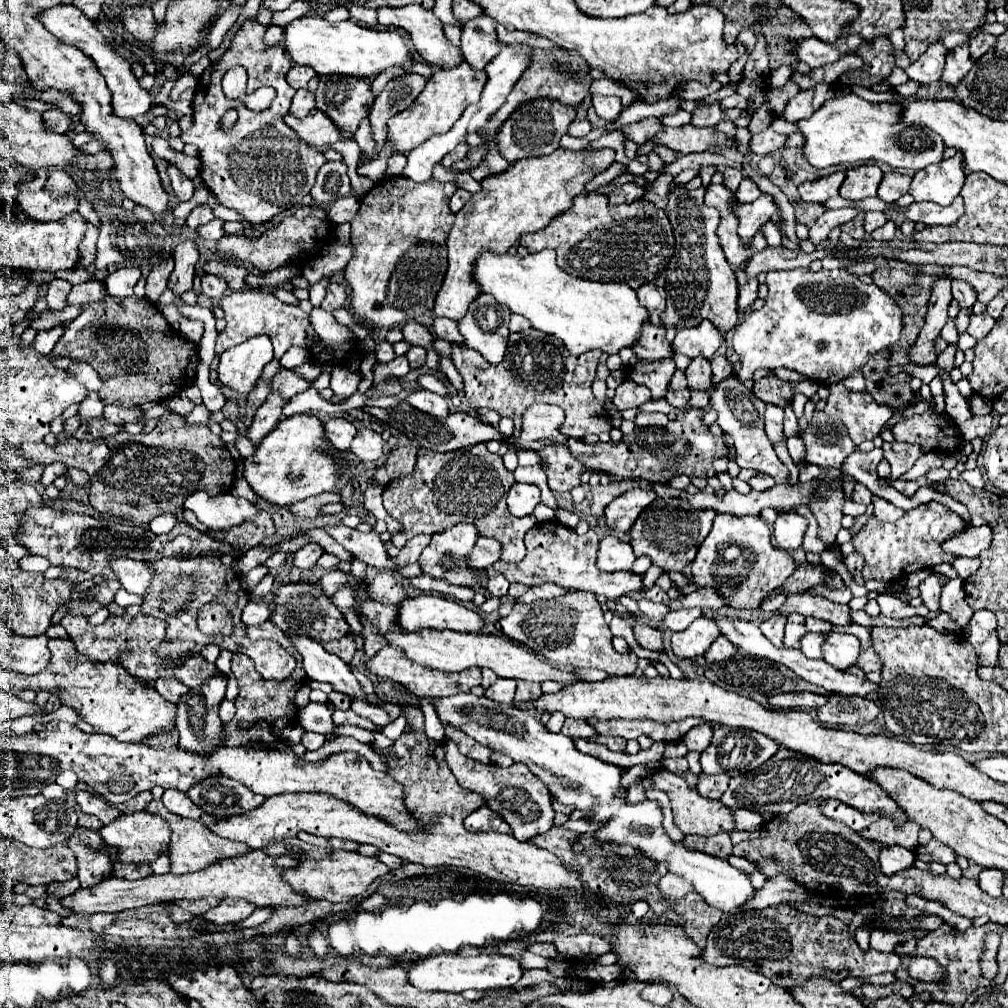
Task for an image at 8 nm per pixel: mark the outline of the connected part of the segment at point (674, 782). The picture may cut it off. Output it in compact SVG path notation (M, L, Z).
M660 770L660 776L650 776L644 780L648 790L650 788L660 788L668 794L672 802L672 814L674 814L674 824L684 832L684 834L696 834L696 836L714 836L720 832L732 832L734 830L734 816L732 812L722 804L722 802L712 802L708 798L700 798L694 790L688 788L684 778L678 774L672 774L668 770Z

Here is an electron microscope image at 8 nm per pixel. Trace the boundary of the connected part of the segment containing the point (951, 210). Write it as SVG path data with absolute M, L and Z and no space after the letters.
M958 196L950 206L942 208L934 202L914 202L904 210L906 218L912 222L922 222L926 226L950 226L964 214L964 202Z

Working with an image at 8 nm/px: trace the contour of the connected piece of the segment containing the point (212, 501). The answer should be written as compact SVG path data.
M196 490L184 502L184 508L194 512L194 516L212 530L224 530L242 524L244 520L258 514L258 508L244 498L236 498L230 492L208 496L204 490Z

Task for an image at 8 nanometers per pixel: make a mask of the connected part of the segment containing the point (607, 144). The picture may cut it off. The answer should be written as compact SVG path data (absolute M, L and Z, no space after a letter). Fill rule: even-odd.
M610 132L610 134L604 134L604 136L600 136L598 140L590 142L588 148L590 148L590 150L612 148L612 150L616 150L616 162L628 162L628 158L626 158L626 154L624 154L624 142L626 142L626 138L624 138L622 134Z

